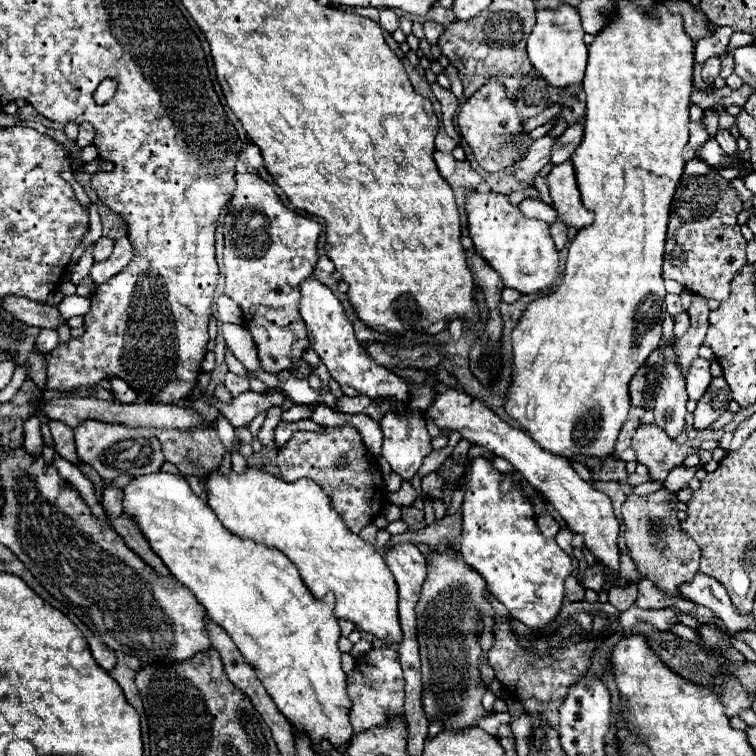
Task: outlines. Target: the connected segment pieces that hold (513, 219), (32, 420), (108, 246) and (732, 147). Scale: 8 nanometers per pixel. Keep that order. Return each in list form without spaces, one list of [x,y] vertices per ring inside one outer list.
[[[466,192],[466,214],[474,250],[500,274],[506,288],[532,294],[558,278],[558,250],[546,222],[526,218],[520,206],[514,206],[508,196],[496,192]]]
[[[30,416],[24,422],[24,448],[34,456],[38,456],[42,452],[42,446],[44,446],[44,440],[40,434],[40,420],[38,416]]]
[[[100,238],[96,244],[94,244],[94,250],[92,250],[92,256],[96,262],[100,260],[106,260],[110,254],[112,254],[112,248],[114,248],[114,242],[110,238]]]
[[[724,130],[724,132],[718,132],[718,134],[716,134],[716,140],[720,142],[722,150],[724,150],[724,152],[728,152],[728,156],[732,156],[732,152],[738,152],[736,138],[734,138],[734,136],[730,136],[730,132],[728,132],[728,130]]]

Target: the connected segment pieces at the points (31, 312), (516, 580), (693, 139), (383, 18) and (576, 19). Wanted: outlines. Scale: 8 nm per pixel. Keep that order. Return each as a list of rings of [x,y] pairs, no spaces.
[[[6,296],[4,298],[4,308],[16,316],[18,320],[22,320],[28,326],[38,326],[38,328],[52,328],[56,330],[60,324],[64,324],[66,320],[62,318],[62,314],[58,312],[58,308],[52,308],[48,304],[40,304],[40,302],[32,302],[28,298],[18,298],[18,296]]]
[[[472,458],[468,462],[464,472],[466,490],[464,490],[464,502],[462,502],[462,536],[460,536],[462,558],[468,566],[472,566],[472,570],[484,576],[484,582],[488,584],[490,594],[508,608],[512,618],[524,622],[530,628],[542,628],[550,620],[554,620],[556,614],[560,612],[562,598],[566,594],[564,580],[572,574],[570,556],[556,544],[554,538],[542,536],[542,532],[536,526],[534,508],[528,502],[528,498],[522,494],[516,482],[506,494],[500,492],[502,478],[504,476],[486,458]]]
[[[702,120],[692,122],[692,124],[690,124],[690,142],[688,142],[688,144],[692,146],[692,150],[700,148],[706,140],[708,140],[708,132],[706,132],[706,128],[704,128]]]
[[[382,10],[380,12],[380,26],[386,30],[386,32],[394,32],[398,28],[398,16],[394,10]]]
[[[560,4],[558,8],[540,8],[536,12],[536,24],[528,36],[528,56],[532,66],[544,76],[544,80],[556,88],[566,88],[570,84],[582,84],[588,48],[584,44],[584,30],[580,24],[580,14],[570,4]]]

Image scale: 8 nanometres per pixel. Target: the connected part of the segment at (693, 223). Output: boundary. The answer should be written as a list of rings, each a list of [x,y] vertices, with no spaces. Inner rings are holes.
[[[696,158],[686,162],[684,174],[680,178],[680,184],[676,188],[672,208],[670,208],[662,276],[680,282],[686,290],[700,294],[704,298],[714,298],[720,302],[726,300],[730,294],[730,282],[734,274],[746,264],[746,240],[742,238],[740,226],[736,222],[740,212],[742,212],[742,200],[728,180],[724,180],[714,168],[708,168]]]

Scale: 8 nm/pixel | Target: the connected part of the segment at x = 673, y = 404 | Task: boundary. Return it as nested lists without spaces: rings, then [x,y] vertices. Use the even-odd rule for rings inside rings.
[[[662,338],[660,342],[664,372],[656,396],[656,406],[654,406],[656,426],[660,426],[670,438],[676,438],[684,430],[684,416],[686,416],[686,402],[688,402],[686,380],[680,372],[680,366],[676,364],[674,346],[676,344],[666,338]]]

